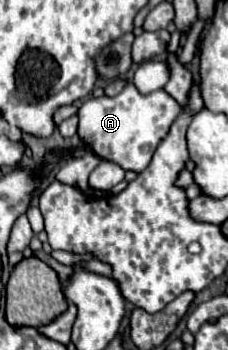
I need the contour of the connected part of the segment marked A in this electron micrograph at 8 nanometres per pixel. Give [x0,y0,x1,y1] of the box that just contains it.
[79,84,181,172]

